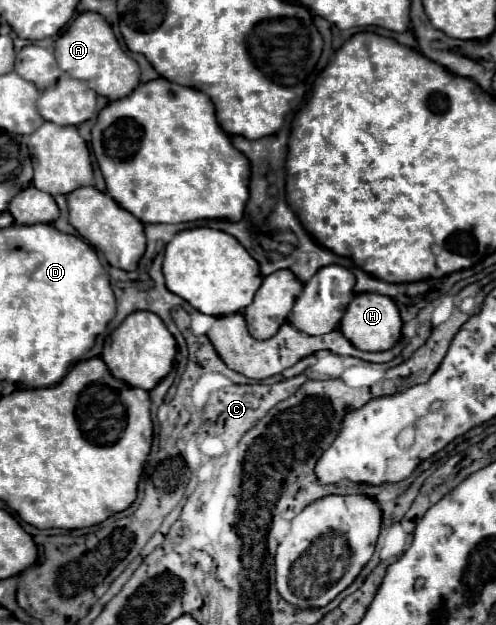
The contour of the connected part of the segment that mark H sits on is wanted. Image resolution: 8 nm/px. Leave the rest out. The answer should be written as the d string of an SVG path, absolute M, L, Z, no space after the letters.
M359 293L353 297L343 315L341 333L361 351L387 351L401 339L401 325L403 321L399 317L399 309L391 297L377 293Z

